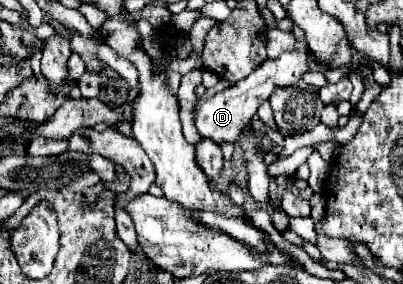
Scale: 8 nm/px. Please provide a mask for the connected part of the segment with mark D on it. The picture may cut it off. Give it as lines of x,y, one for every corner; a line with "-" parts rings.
288,51
282,53
278,59
268,59
264,61
258,69
254,69
246,79
234,83
232,87
216,93
214,97
200,101
194,107
194,121
196,129
202,137
210,137
212,141
236,141
240,131
248,125
248,121
256,115
256,109
272,95
276,87
288,87
296,85
300,77
304,75
306,67
306,55
302,51

